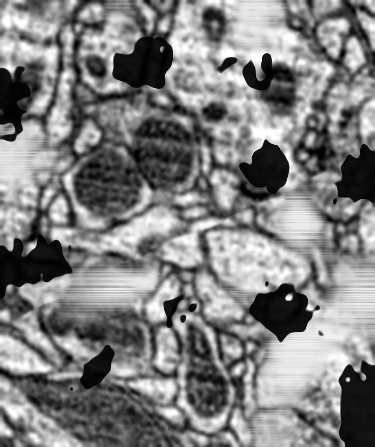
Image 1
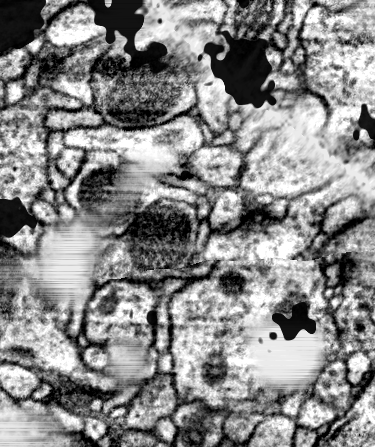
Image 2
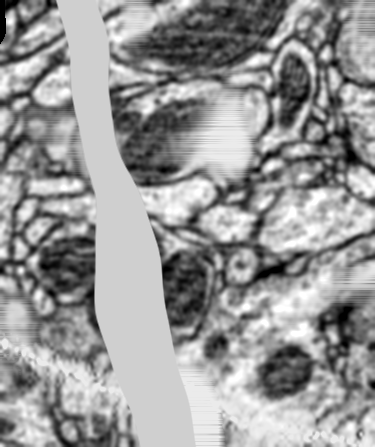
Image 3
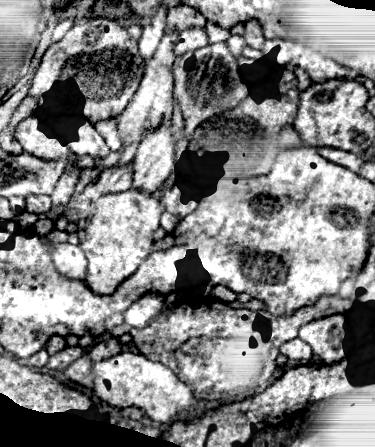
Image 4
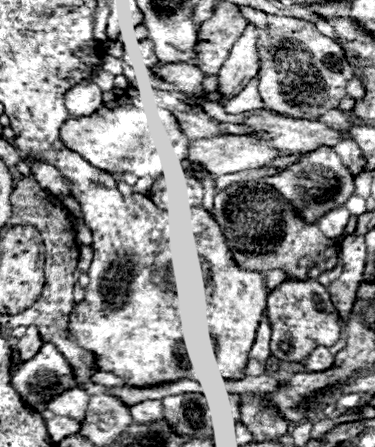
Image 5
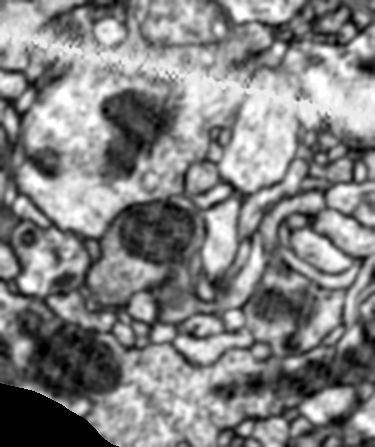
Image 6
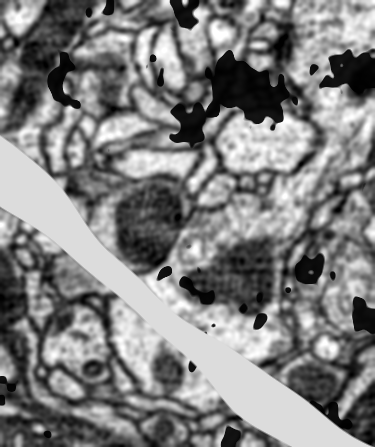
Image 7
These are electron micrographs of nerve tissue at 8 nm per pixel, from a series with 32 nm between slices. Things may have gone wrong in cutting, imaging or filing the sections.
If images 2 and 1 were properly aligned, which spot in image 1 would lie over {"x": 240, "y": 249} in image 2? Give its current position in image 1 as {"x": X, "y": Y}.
{"x": 245, "y": 157}

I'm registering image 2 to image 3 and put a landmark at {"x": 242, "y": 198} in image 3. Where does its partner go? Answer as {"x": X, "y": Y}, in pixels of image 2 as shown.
{"x": 222, "y": 141}

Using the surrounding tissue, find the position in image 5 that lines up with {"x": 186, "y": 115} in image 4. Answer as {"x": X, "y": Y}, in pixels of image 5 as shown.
{"x": 276, "y": 172}

